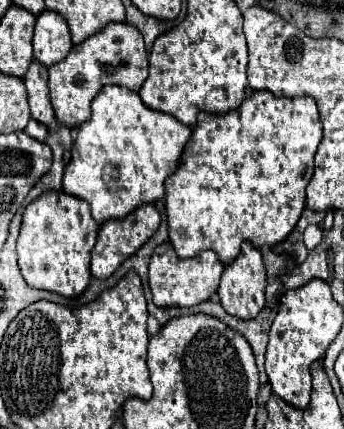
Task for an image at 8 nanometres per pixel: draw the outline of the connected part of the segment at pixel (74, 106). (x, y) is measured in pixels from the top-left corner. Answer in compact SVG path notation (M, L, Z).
M110 24L98 34L86 38L74 46L70 54L48 68L48 86L56 120L66 128L78 128L90 120L90 104L106 84L126 86L138 92L148 78L148 54L144 48L142 34L130 24Z

